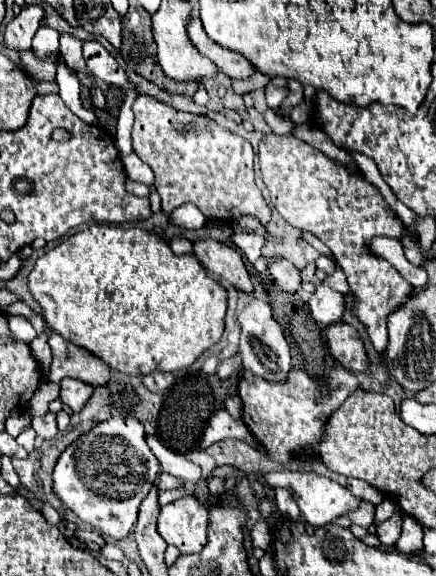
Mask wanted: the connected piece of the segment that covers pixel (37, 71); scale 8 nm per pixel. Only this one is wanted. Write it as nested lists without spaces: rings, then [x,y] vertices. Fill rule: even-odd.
[[[19,51],[21,61],[27,65],[31,75],[35,75],[41,81],[55,81],[55,57],[39,61],[33,51]]]

